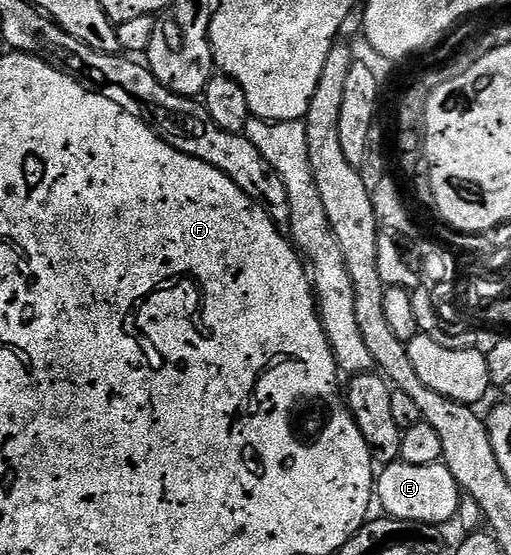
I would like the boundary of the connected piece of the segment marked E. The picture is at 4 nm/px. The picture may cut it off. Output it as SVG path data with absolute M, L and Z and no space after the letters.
M403 461L386 462L380 467L375 478L375 502L382 506L384 513L390 518L398 518L404 522L417 522L421 526L444 527L444 522L452 523L457 517L457 509L461 503L463 491L458 486L455 476L445 467L444 461L435 464L407 464Z

